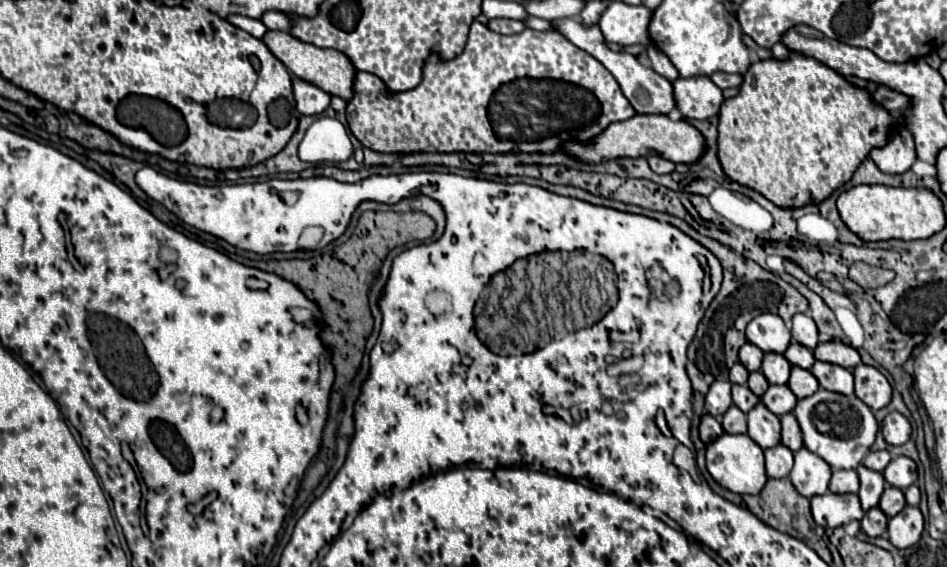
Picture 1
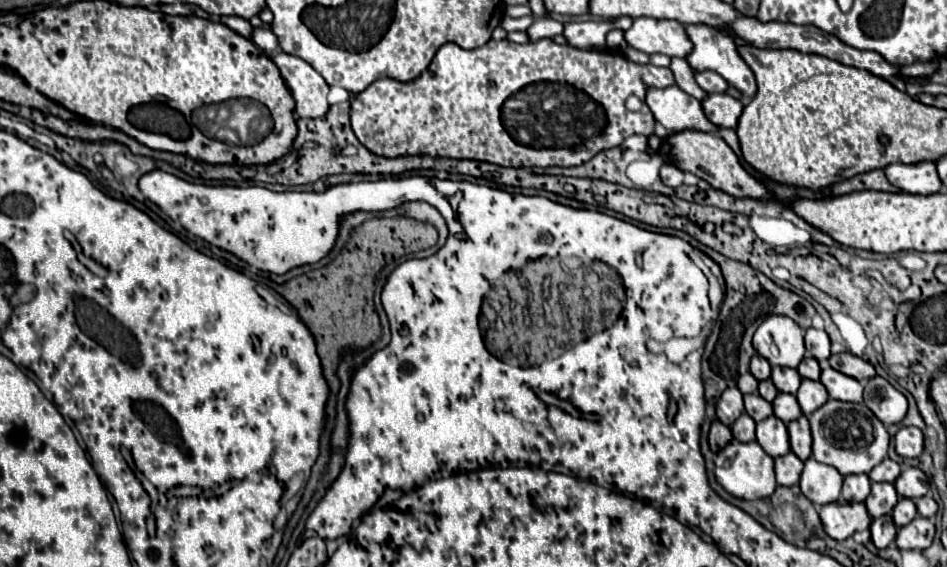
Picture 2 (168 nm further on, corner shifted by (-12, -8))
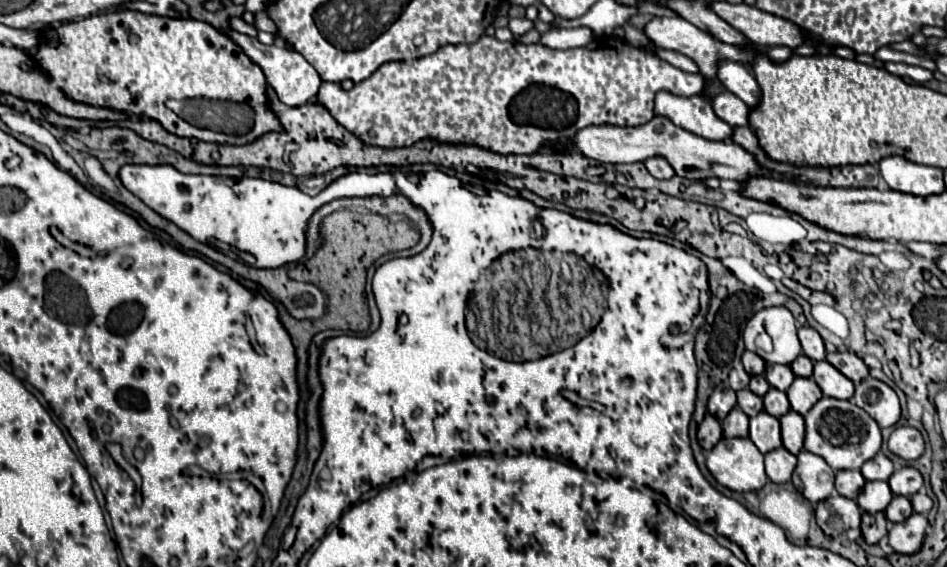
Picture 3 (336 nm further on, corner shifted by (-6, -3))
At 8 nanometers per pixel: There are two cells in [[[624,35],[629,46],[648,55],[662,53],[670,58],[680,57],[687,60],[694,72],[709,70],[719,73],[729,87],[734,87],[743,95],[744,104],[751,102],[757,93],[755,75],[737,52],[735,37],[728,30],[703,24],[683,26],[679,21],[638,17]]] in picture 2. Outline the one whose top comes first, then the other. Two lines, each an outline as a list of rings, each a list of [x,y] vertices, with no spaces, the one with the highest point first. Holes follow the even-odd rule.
[[[638,17],[624,38],[629,46],[652,55],[662,53],[670,58],[686,59],[692,52],[692,42],[679,21]]]
[[[686,25],[688,38],[692,42],[692,52],[687,56],[687,63],[691,66],[693,71],[715,71],[719,73],[729,87],[737,89],[743,95],[744,104],[748,104],[757,93],[757,82],[753,71],[749,65],[743,61],[739,52],[737,52],[737,44],[735,37],[721,28],[711,27],[710,25]]]

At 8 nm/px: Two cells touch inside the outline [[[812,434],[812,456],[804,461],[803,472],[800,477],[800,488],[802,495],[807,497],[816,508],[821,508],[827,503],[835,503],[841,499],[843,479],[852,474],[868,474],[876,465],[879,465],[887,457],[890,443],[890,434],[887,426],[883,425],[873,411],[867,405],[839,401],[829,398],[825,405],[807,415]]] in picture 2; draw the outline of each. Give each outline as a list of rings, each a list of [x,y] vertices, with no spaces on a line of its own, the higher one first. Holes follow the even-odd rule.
[[[829,398],[825,405],[807,415],[812,434],[812,457],[835,467],[843,478],[852,474],[868,474],[887,457],[890,434],[867,405]]]
[[[811,456],[804,461],[799,485],[802,495],[818,509],[841,499],[843,479],[835,467],[816,461]]]

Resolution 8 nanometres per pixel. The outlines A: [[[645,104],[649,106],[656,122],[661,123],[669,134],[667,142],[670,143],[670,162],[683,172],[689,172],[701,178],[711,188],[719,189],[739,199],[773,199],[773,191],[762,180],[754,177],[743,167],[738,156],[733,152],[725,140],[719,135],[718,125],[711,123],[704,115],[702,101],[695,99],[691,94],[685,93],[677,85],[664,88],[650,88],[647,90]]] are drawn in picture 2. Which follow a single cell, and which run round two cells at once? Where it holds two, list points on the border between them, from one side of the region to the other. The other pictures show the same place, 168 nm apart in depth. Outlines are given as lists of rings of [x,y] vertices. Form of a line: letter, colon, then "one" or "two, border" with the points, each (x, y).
A: two, border (717, 132), (711, 133), (687, 129), (669, 135)

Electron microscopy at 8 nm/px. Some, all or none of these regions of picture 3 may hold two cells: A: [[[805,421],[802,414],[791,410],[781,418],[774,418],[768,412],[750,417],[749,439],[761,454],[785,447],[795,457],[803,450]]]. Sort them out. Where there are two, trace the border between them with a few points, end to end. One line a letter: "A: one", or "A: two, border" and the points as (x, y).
A: two, border (778, 418), (780, 432), (783, 446)

